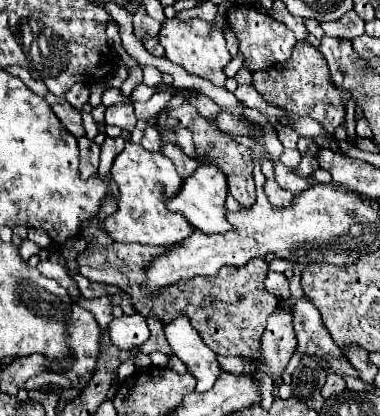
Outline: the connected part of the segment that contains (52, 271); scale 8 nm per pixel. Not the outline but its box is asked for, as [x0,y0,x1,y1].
[36,261,80,301]

